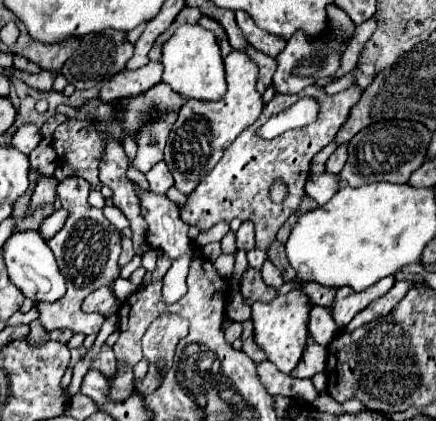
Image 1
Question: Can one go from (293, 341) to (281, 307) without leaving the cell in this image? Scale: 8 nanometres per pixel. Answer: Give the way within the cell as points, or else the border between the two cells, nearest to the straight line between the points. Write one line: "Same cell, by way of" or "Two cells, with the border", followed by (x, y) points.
Same cell, by way of (291, 324)

